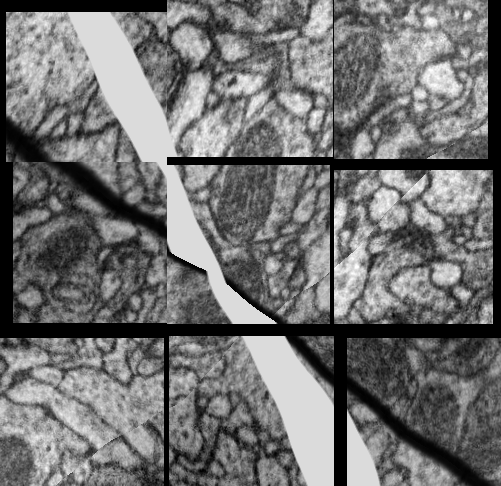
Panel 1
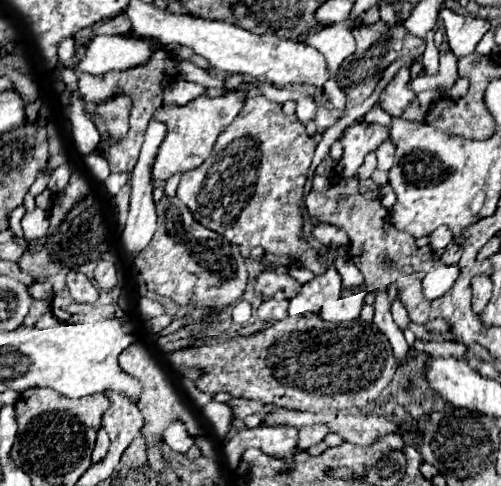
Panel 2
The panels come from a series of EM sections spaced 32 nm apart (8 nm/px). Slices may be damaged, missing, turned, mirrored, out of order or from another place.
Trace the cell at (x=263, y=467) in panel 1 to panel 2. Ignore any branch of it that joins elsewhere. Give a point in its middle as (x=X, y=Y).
(x=277, y=443)

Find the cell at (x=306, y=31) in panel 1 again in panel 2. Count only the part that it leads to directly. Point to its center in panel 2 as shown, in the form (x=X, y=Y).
(x=336, y=10)

